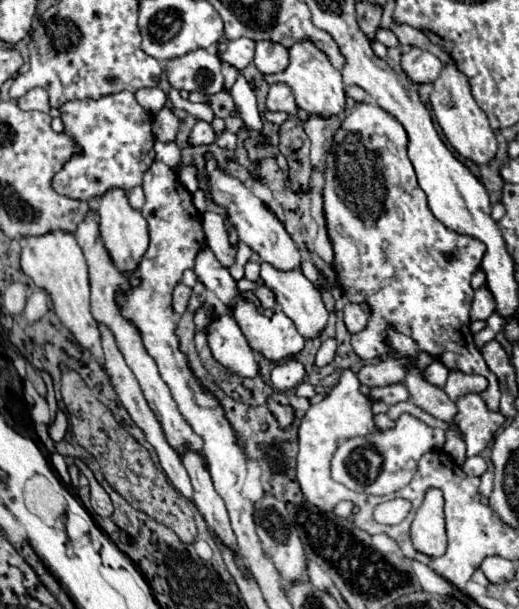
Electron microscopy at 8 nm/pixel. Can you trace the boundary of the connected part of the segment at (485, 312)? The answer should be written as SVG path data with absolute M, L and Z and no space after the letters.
M483 284L471 304L471 320L487 320L495 312L495 296L487 284Z

